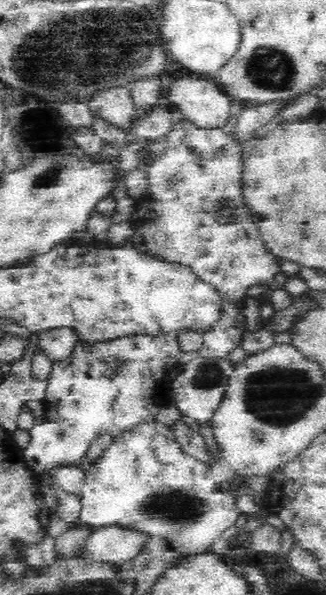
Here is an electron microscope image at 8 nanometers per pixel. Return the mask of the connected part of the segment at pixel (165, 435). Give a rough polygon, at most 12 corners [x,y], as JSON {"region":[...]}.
{"region":[[152,420],[86,470],[79,520],[206,552],[235,487]]}

